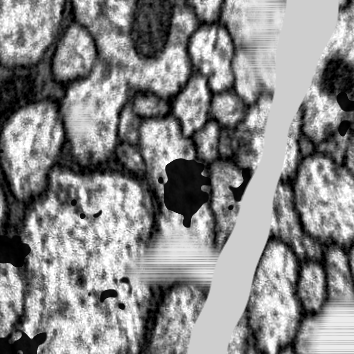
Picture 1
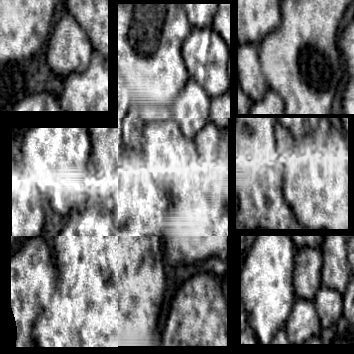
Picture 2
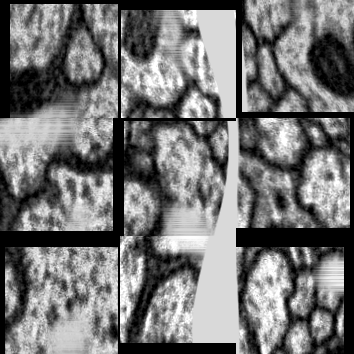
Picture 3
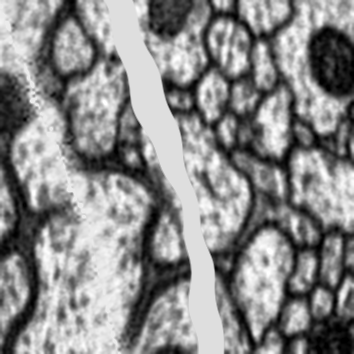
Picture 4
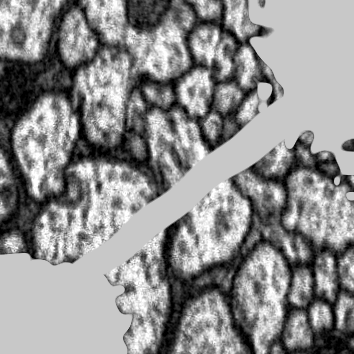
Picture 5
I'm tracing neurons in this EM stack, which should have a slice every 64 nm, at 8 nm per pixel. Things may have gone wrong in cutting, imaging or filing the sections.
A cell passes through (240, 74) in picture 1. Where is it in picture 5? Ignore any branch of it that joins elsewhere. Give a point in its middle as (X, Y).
(248, 72)

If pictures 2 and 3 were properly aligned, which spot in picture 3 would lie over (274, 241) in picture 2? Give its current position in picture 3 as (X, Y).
(272, 263)

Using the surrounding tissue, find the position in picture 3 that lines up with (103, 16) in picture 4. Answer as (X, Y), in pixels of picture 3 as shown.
(109, 23)

